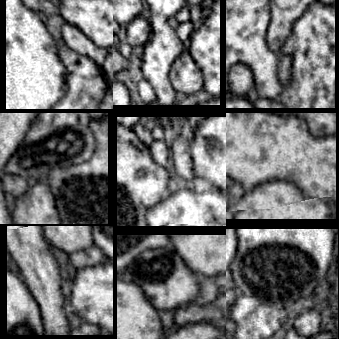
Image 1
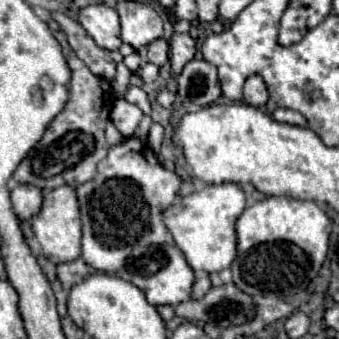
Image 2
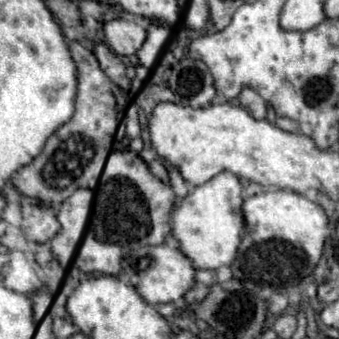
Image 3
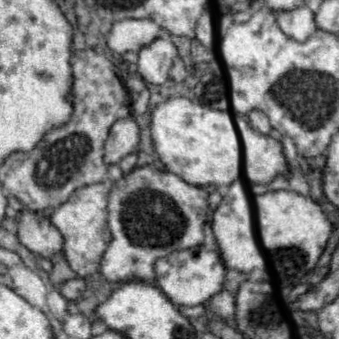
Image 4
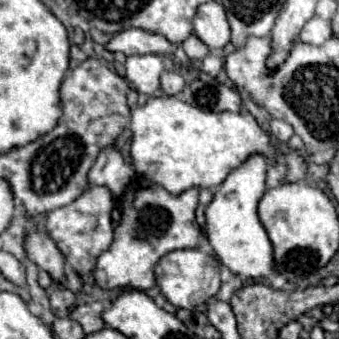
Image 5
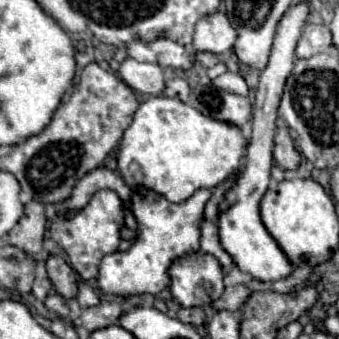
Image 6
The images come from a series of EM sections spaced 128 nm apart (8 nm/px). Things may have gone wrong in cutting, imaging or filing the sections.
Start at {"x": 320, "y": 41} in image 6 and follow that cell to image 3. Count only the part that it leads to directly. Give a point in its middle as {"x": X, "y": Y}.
{"x": 303, "y": 9}

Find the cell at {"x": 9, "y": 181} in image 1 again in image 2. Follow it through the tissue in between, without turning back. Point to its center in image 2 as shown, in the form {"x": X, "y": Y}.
{"x": 27, "y": 200}

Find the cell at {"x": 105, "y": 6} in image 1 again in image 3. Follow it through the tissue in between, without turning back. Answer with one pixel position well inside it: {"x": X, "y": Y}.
{"x": 124, "y": 38}

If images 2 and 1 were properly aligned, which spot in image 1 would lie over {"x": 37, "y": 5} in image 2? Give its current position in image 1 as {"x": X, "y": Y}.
{"x": 35, "y": 1}

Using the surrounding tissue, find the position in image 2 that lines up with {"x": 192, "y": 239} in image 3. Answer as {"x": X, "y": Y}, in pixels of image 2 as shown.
{"x": 203, "y": 243}

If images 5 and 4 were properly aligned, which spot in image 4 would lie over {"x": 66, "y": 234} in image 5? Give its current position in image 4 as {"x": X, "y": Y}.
{"x": 72, "y": 233}

